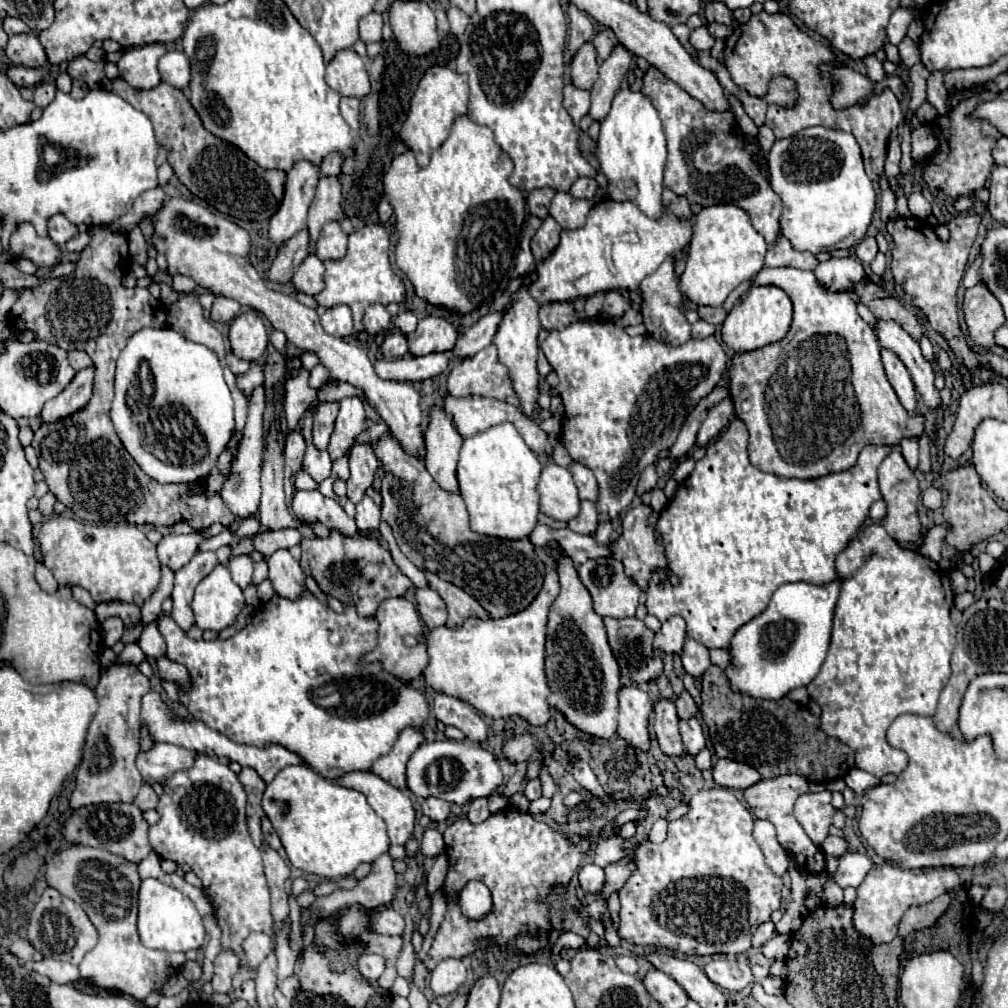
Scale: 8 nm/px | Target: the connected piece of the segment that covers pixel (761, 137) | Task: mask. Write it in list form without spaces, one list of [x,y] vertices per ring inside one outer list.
[[[762,125],[762,127],[758,129],[758,143],[760,143],[762,151],[764,151],[764,153],[768,153],[768,151],[772,149],[774,141],[776,141],[776,139],[774,139],[772,129],[770,129],[770,127],[766,127],[766,125]]]

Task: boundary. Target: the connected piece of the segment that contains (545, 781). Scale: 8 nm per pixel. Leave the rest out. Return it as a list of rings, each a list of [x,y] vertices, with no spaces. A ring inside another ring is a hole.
[[[546,767],[540,769],[540,779],[542,779],[542,796],[552,798],[555,794],[556,787],[552,777],[548,775],[548,769]]]

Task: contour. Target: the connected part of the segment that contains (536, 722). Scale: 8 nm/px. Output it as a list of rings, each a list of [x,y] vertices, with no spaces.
[[[556,571],[546,573],[542,591],[534,603],[518,615],[504,619],[478,619],[468,617],[460,629],[438,627],[428,631],[430,663],[424,671],[426,683],[436,691],[468,701],[472,707],[492,719],[522,717],[532,727],[544,727],[550,721],[552,707],[548,705],[550,685],[544,673],[544,641],[546,641],[546,615],[560,593]]]

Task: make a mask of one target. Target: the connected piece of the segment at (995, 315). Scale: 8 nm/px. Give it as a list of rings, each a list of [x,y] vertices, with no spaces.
[[[980,281],[964,295],[964,317],[974,343],[982,347],[994,345],[994,331],[1006,323],[1002,305],[990,289]]]

